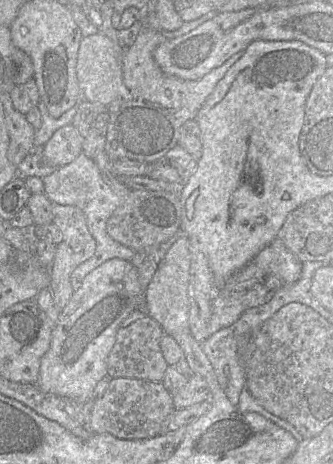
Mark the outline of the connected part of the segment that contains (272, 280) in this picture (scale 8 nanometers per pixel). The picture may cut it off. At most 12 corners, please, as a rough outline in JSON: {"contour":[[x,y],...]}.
{"contour":[[276,238],[250,262],[273,291],[296,282],[302,263]]}

